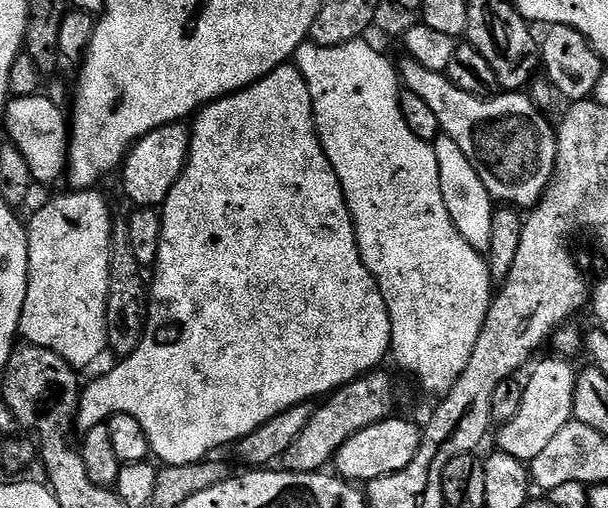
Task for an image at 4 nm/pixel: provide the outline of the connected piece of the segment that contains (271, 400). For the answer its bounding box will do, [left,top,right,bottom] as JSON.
[77,64,391,466]

